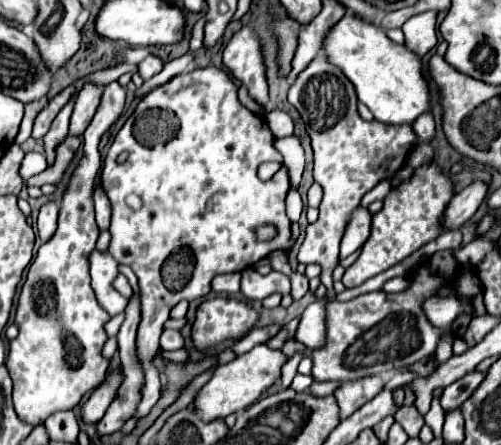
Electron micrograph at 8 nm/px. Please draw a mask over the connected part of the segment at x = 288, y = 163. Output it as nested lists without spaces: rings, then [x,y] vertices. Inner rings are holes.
[[[295,134],[285,136],[285,138],[277,138],[275,148],[281,152],[281,156],[285,160],[285,168],[289,170],[291,188],[297,190],[299,184],[301,184],[303,170],[305,170],[305,152],[303,152],[303,146],[301,146],[301,140]]]

